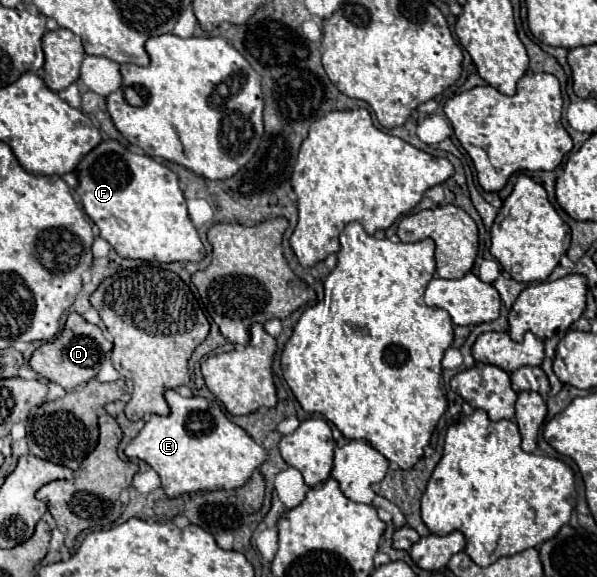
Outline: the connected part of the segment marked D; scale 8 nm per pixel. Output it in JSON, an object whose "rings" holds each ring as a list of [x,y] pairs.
{"rings":[[[70,313],[64,325],[64,331],[54,341],[44,343],[34,351],[30,359],[30,367],[42,377],[46,377],[48,381],[54,381],[70,391],[80,383],[86,383],[96,377],[96,373],[100,371],[100,361],[104,361],[104,355],[108,355],[112,347],[114,347],[112,341],[104,337],[104,331],[98,325],[88,323],[78,313]]]}

